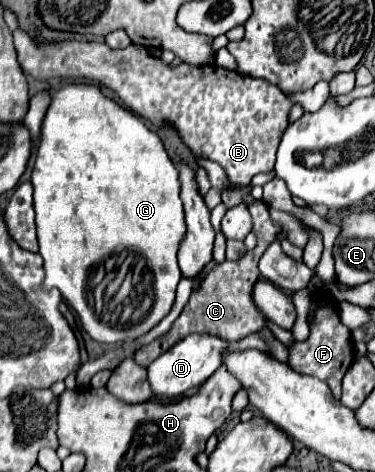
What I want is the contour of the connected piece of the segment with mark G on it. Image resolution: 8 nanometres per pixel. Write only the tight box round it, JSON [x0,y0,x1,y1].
[31,81,185,343]

